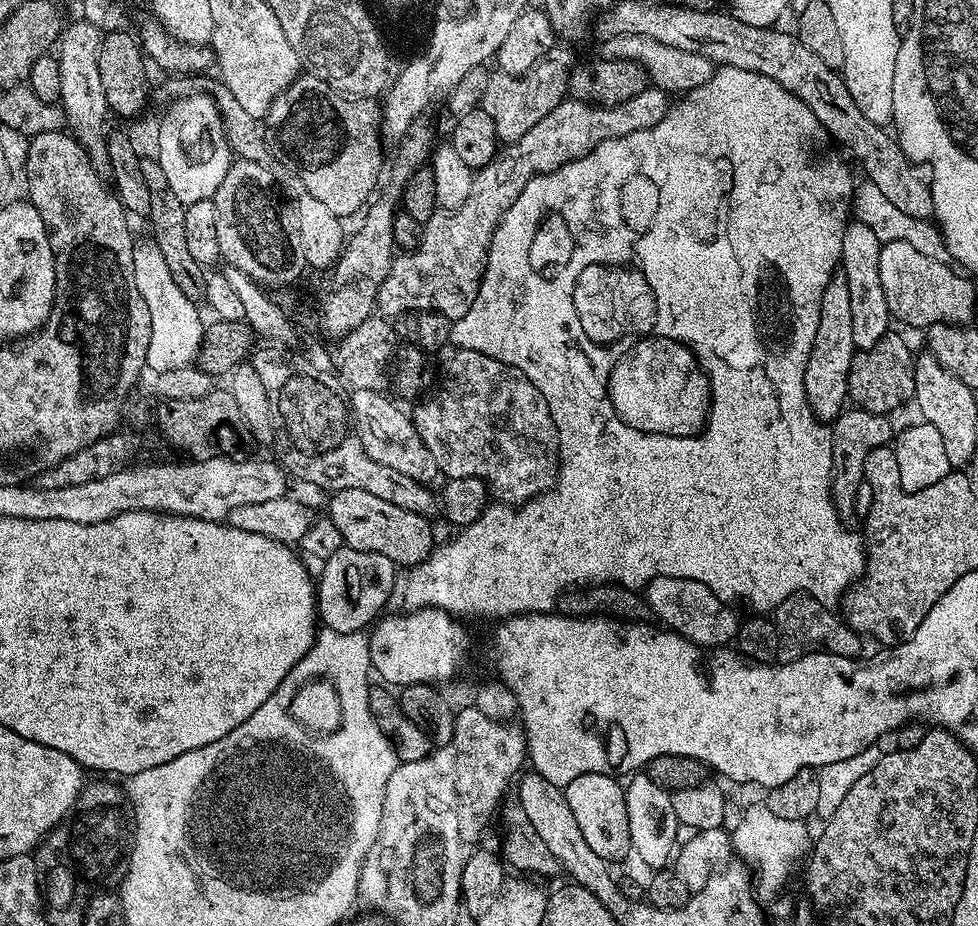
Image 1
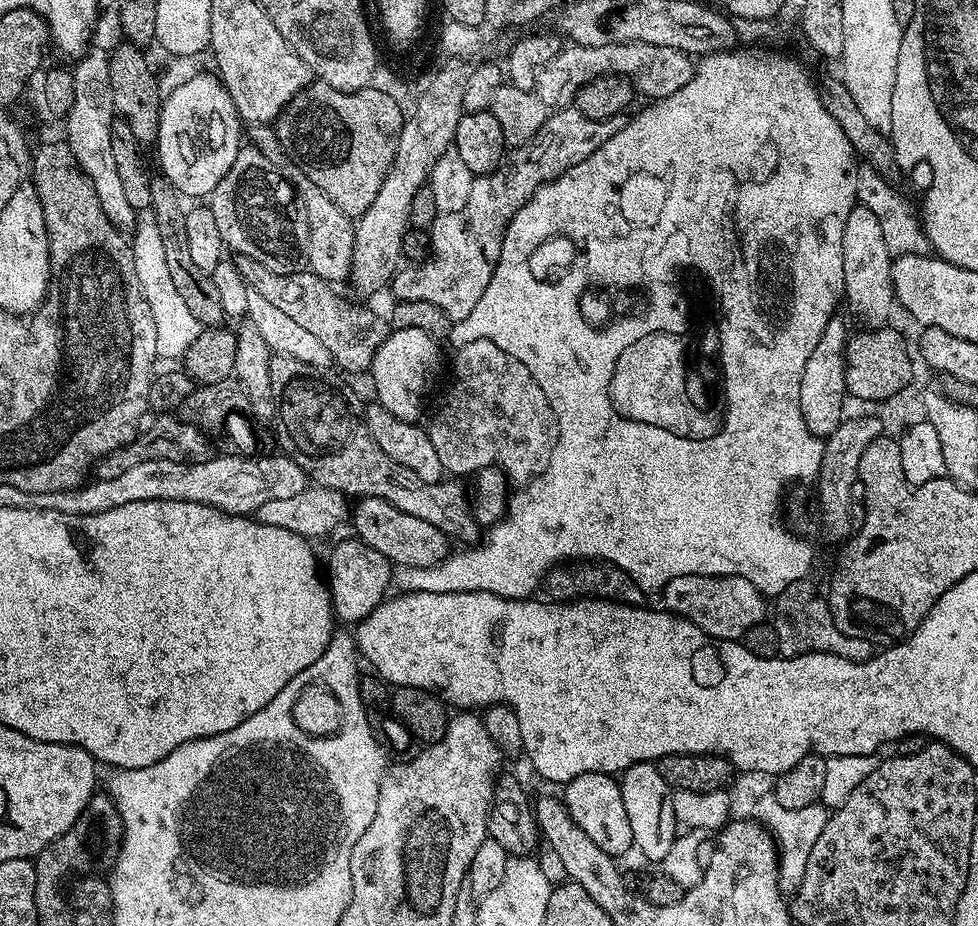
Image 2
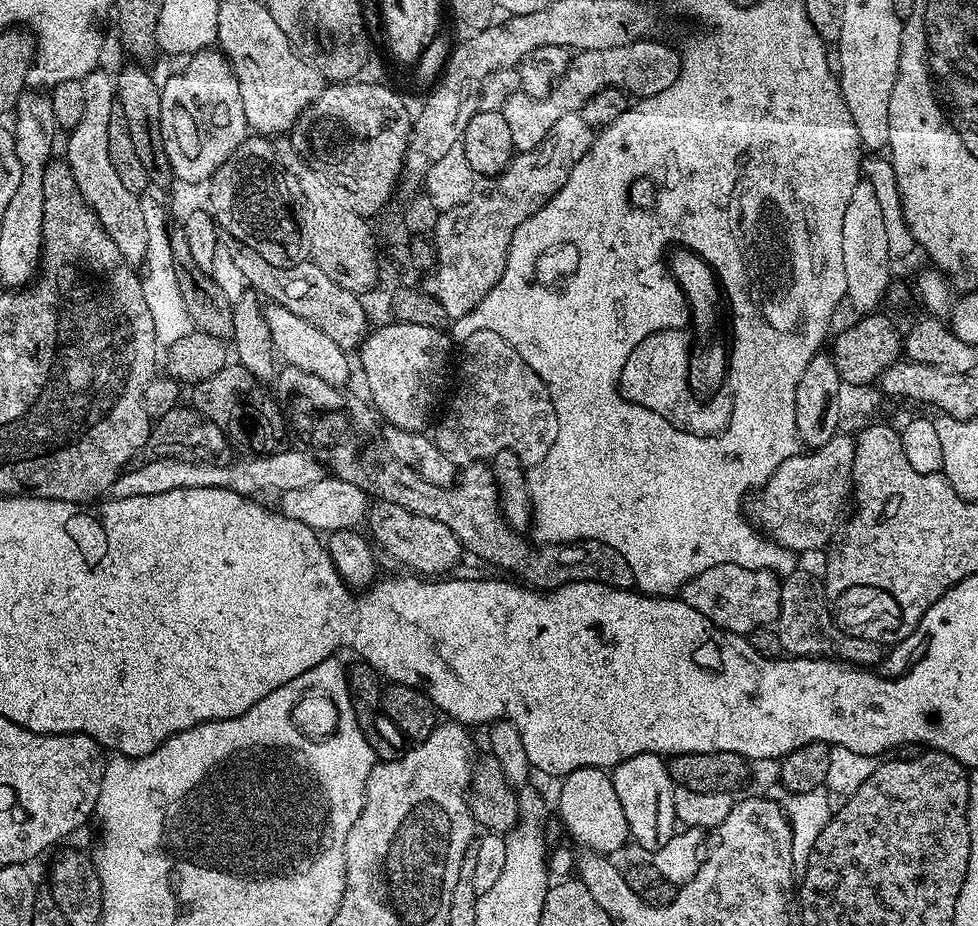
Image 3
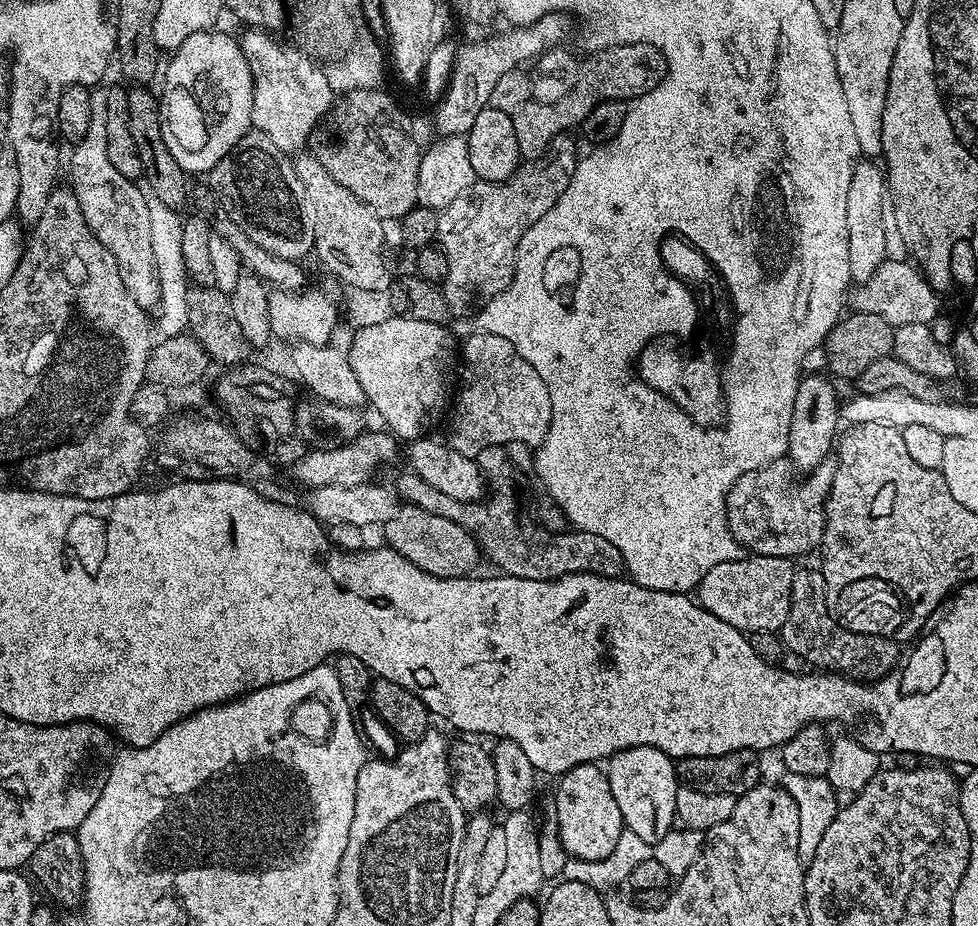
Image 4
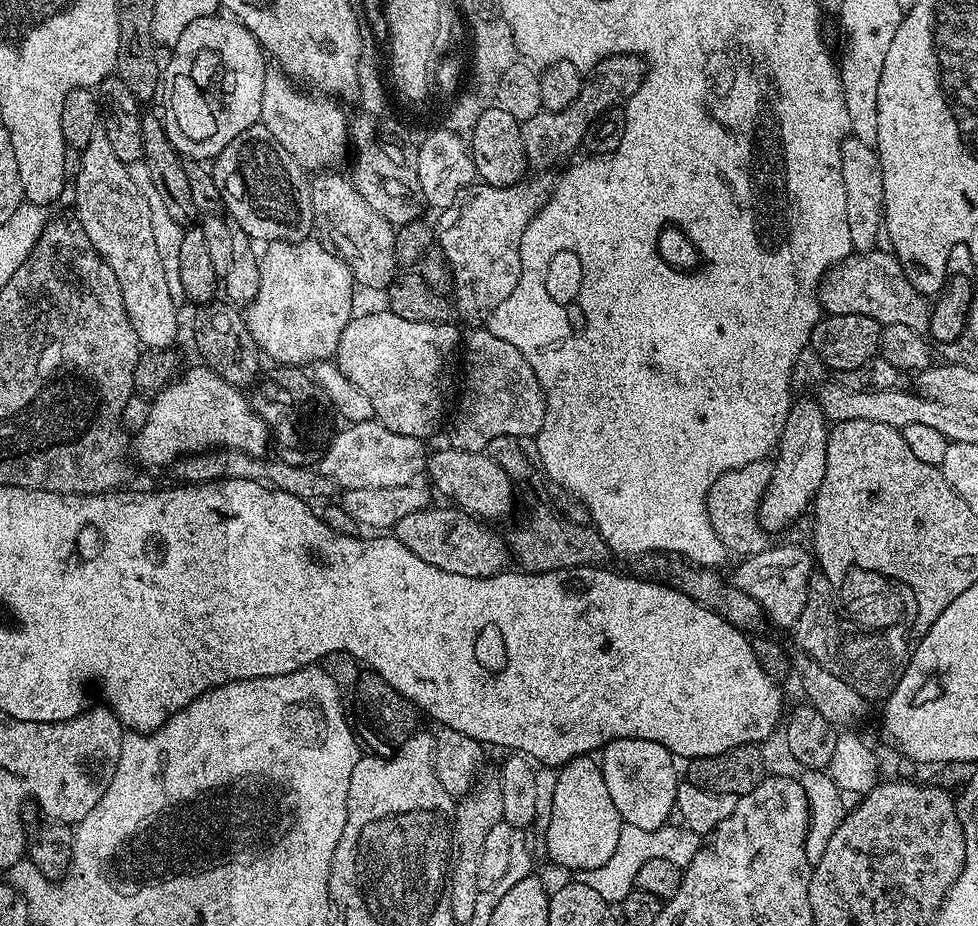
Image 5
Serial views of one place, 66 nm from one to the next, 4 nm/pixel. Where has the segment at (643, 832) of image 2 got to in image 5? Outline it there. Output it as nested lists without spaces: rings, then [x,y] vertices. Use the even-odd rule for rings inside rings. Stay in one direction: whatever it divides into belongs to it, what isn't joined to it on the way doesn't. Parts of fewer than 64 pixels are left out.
[[[618,738],[604,745],[598,756],[598,763],[602,770],[602,778],[606,778],[606,790],[610,790],[610,799],[614,802],[623,823],[638,826],[642,830],[658,830],[673,819],[678,783],[677,761],[672,753],[666,750],[666,746],[642,738]]]

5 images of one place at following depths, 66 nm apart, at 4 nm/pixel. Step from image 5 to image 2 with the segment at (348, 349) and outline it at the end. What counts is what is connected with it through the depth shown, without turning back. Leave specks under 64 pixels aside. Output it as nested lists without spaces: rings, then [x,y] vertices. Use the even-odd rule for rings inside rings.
[[[397,328],[389,331],[385,341],[377,347],[371,364],[370,376],[376,387],[375,399],[390,414],[413,422],[421,418],[424,395],[440,368],[440,348],[437,337],[426,334],[426,330]]]

